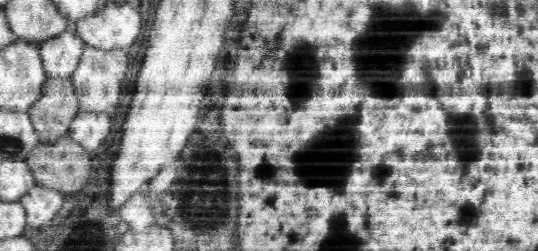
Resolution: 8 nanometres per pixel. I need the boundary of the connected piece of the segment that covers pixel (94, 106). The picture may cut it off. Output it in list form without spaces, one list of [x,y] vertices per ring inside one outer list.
[[[86,45],[78,68],[70,75],[73,87],[80,99],[80,111],[101,113],[101,111],[113,109],[121,101],[121,89],[123,89],[127,71],[129,71],[127,48],[97,49],[92,45]]]

